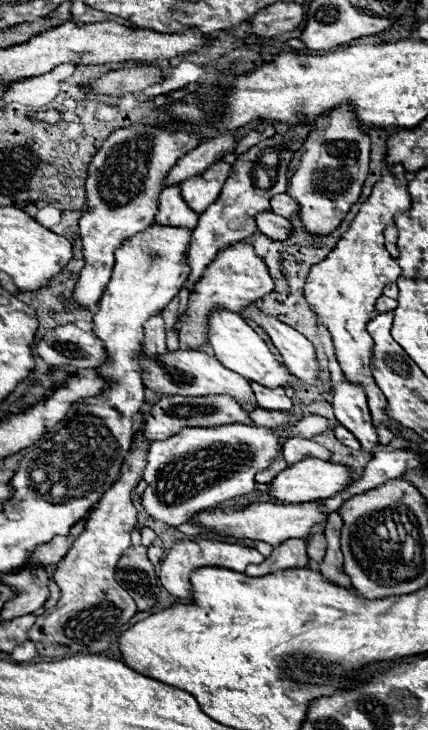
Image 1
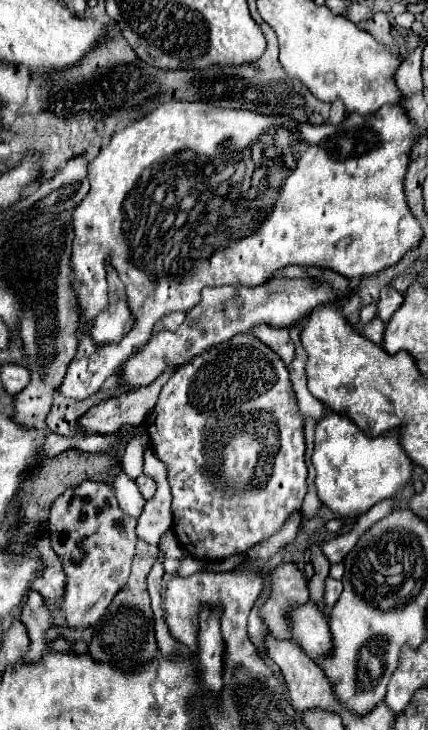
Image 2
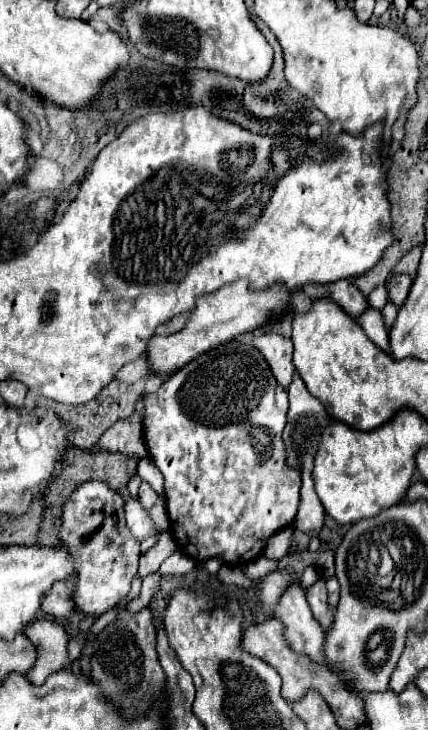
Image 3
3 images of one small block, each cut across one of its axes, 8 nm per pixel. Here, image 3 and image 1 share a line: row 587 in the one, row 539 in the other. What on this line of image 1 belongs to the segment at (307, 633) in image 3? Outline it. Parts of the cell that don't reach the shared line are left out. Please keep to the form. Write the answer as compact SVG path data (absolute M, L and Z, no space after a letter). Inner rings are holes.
M292 538L292 540L286 540L280 546L276 546L274 552L262 564L248 566L244 570L244 574L258 578L258 576L266 576L266 574L272 574L272 572L280 572L280 570L302 568L306 564L308 564L308 554L306 554L304 540Z

